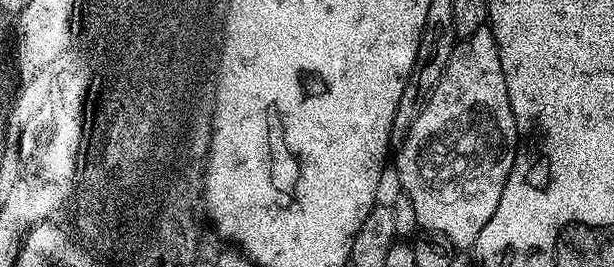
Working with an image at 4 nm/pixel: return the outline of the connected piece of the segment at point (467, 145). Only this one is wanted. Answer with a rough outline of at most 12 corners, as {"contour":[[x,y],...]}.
{"contour":[[491,27],[404,139],[417,225],[471,249],[516,161]]}

